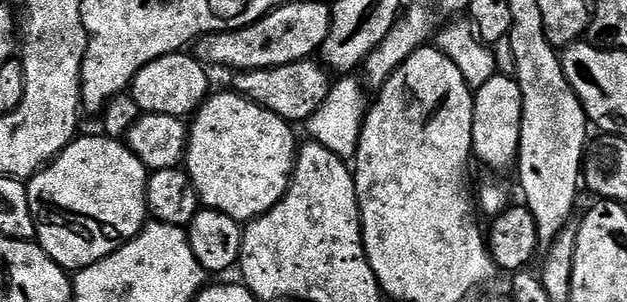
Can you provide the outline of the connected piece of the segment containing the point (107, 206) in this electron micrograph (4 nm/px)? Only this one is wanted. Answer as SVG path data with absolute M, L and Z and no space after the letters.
M103 133L84 135L72 140L48 166L37 171L27 180L30 213L36 226L35 242L58 266L75 273L94 265L110 253L128 243L149 218L146 189L149 170L121 140L110 139Z

